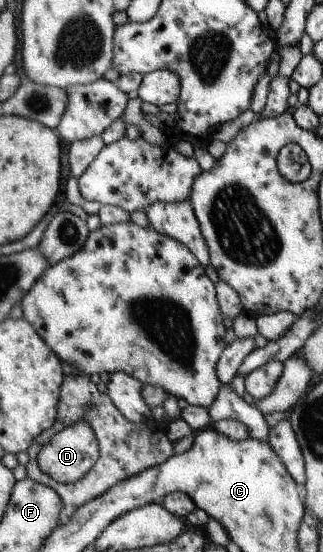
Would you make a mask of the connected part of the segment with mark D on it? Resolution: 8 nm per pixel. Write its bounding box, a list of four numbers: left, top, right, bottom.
[37,421,98,483]

